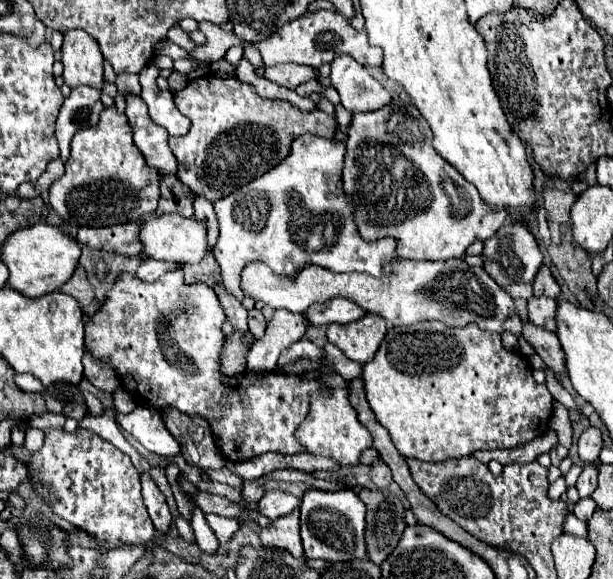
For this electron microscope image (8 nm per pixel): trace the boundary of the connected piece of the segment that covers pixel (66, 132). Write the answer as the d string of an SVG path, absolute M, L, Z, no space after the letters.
M91 87L71 89L69 97L65 97L65 103L57 117L57 131L55 131L63 163L69 159L69 143L73 135L79 129L93 127L99 121L101 109L103 109L101 93L91 91Z

